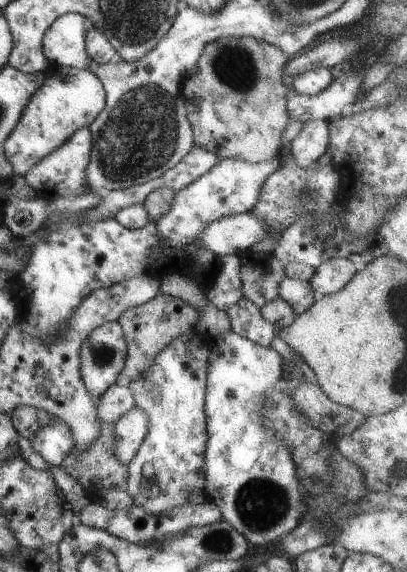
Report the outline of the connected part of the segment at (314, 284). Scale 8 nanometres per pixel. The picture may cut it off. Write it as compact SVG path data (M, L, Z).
M331 258L320 263L314 268L314 274L309 281L315 301L343 289L359 269L359 265L345 258Z

